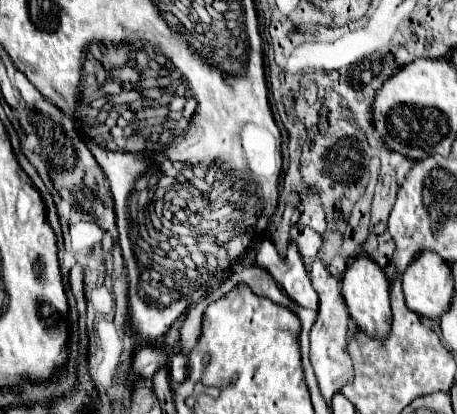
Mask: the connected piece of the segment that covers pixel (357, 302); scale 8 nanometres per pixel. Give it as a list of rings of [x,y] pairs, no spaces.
[[[359,255],[355,257],[345,273],[343,273],[343,299],[349,307],[351,319],[357,323],[359,329],[363,329],[367,335],[373,337],[387,337],[391,331],[391,307],[389,307],[389,279],[383,275],[381,265],[377,265],[371,257]]]

